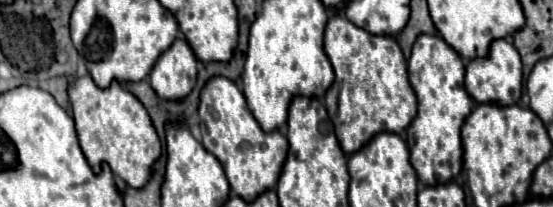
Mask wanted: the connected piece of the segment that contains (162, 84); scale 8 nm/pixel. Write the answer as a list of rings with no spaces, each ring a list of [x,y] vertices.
[[[184,37],[164,51],[150,71],[152,89],[164,99],[186,97],[196,83],[196,55]]]

